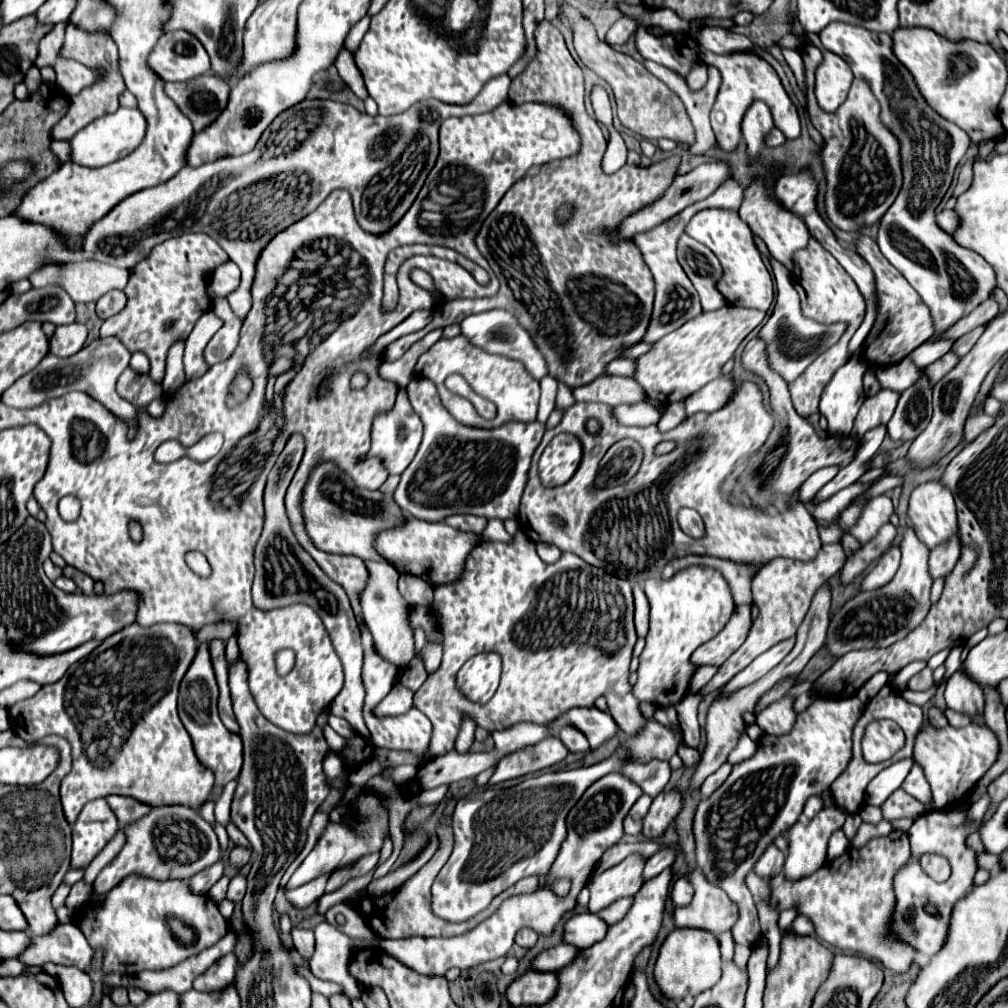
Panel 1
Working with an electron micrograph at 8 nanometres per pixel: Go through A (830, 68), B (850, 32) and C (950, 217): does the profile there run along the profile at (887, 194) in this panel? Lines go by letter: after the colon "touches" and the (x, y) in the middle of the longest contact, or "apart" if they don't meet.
A: touches (816, 70)
B: touches (892, 133)
C: apart

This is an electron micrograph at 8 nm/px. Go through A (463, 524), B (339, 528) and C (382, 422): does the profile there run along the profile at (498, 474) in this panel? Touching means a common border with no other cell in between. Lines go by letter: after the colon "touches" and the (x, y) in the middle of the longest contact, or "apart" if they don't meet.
A: touches (466, 514)
B: touches (397, 505)
C: touches (422, 425)

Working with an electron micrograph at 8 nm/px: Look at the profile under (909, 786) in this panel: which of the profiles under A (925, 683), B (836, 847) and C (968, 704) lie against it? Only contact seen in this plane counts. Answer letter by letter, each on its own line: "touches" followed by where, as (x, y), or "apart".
A: apart
B: apart
C: apart

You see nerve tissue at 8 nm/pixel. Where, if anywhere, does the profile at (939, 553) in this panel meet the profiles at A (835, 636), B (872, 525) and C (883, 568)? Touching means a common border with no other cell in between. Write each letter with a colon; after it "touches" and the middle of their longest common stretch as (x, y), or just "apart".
A: touches (928, 565)
B: apart
C: apart

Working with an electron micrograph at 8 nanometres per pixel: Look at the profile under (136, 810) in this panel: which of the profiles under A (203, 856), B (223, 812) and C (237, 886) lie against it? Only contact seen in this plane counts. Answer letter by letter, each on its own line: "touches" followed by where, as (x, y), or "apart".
A: touches (138, 821)
B: apart
C: apart

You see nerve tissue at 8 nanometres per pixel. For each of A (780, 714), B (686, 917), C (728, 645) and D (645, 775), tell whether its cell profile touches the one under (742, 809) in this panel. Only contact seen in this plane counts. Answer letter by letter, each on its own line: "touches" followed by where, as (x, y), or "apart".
A: touches (783, 733)
B: touches (725, 894)
C: apart
D: apart

